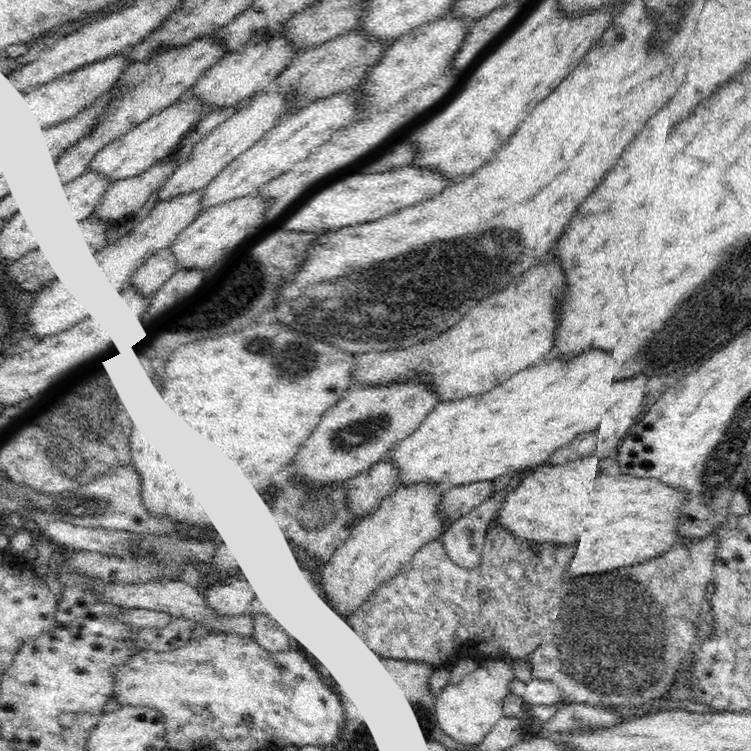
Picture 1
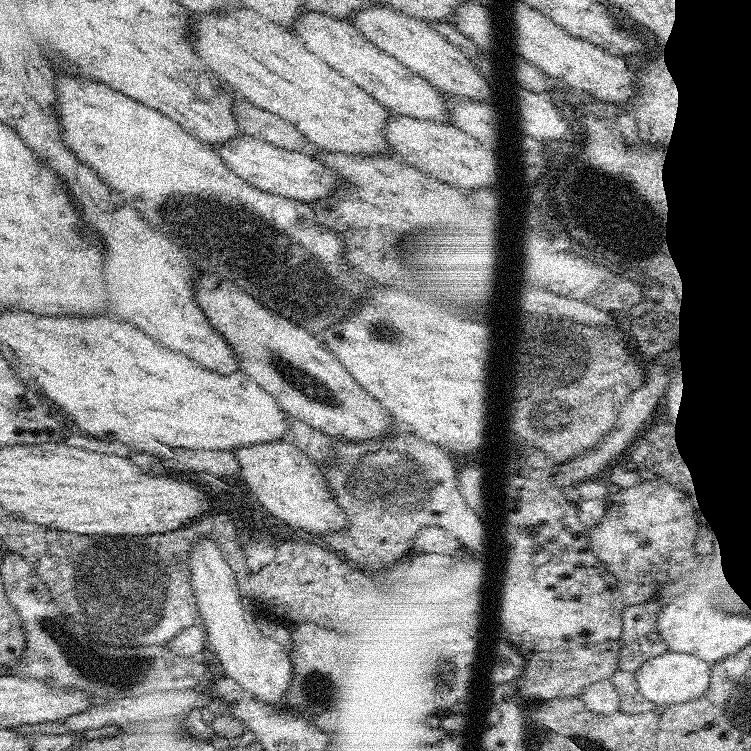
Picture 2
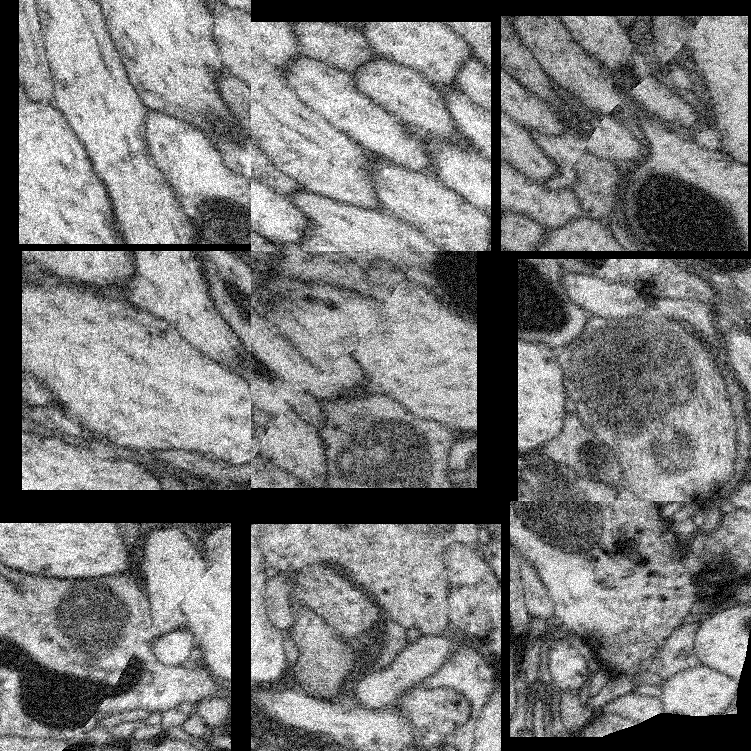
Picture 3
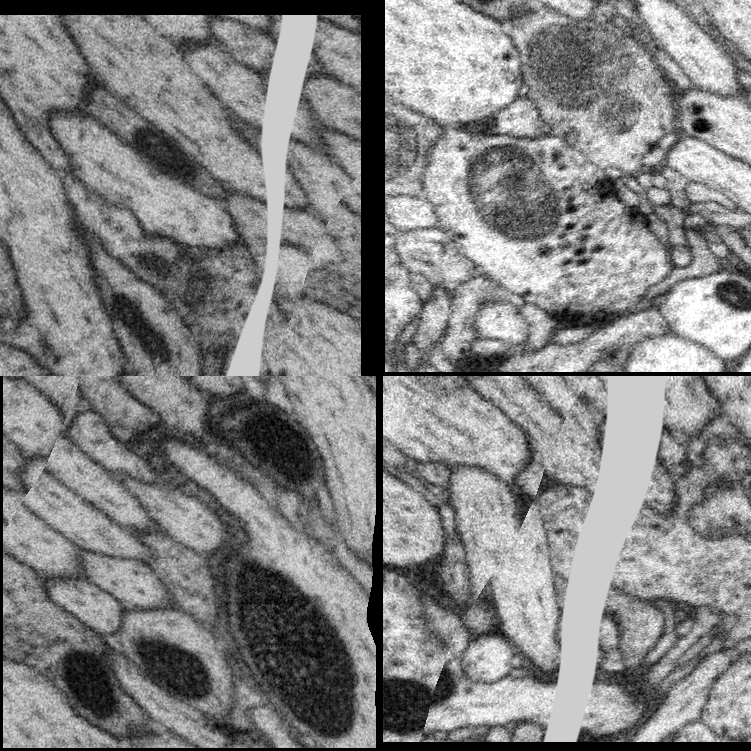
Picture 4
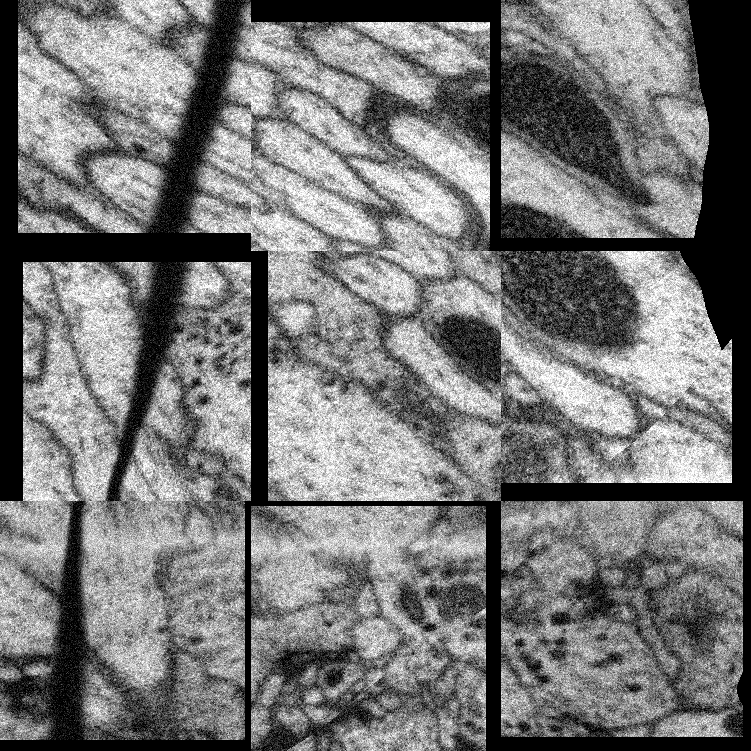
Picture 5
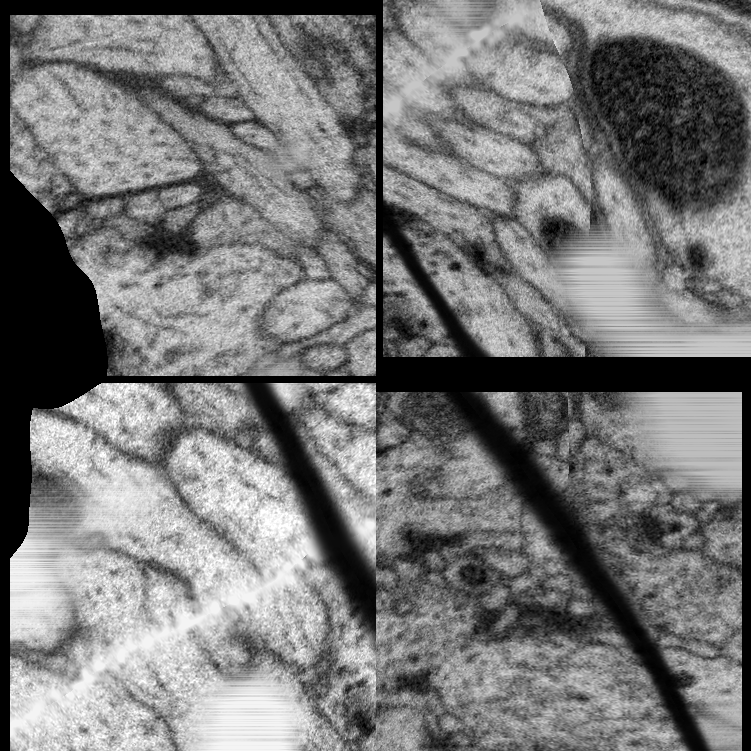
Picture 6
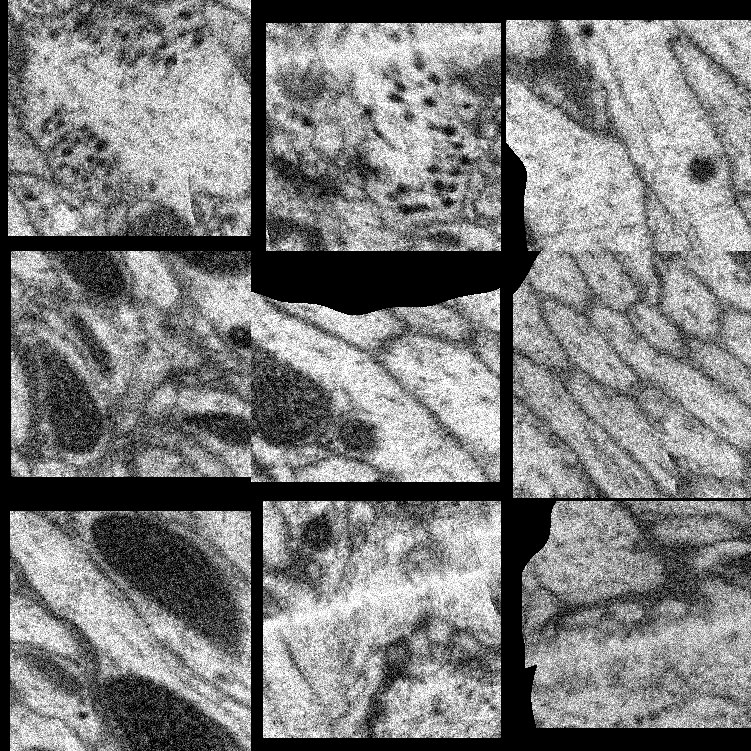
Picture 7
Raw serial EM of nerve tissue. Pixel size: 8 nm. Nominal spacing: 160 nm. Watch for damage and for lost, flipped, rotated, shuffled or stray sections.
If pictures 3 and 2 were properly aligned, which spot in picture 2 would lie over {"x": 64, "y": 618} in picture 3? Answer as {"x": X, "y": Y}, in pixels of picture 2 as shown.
{"x": 91, "y": 585}

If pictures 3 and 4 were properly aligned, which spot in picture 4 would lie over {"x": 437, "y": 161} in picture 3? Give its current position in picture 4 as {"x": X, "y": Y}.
{"x": 66, "y": 515}

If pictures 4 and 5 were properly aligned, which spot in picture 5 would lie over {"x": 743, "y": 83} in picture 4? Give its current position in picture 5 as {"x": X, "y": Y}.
{"x": 711, "y": 424}

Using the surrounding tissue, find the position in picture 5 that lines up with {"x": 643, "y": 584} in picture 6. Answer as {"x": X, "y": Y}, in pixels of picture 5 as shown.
{"x": 537, "y": 654}

